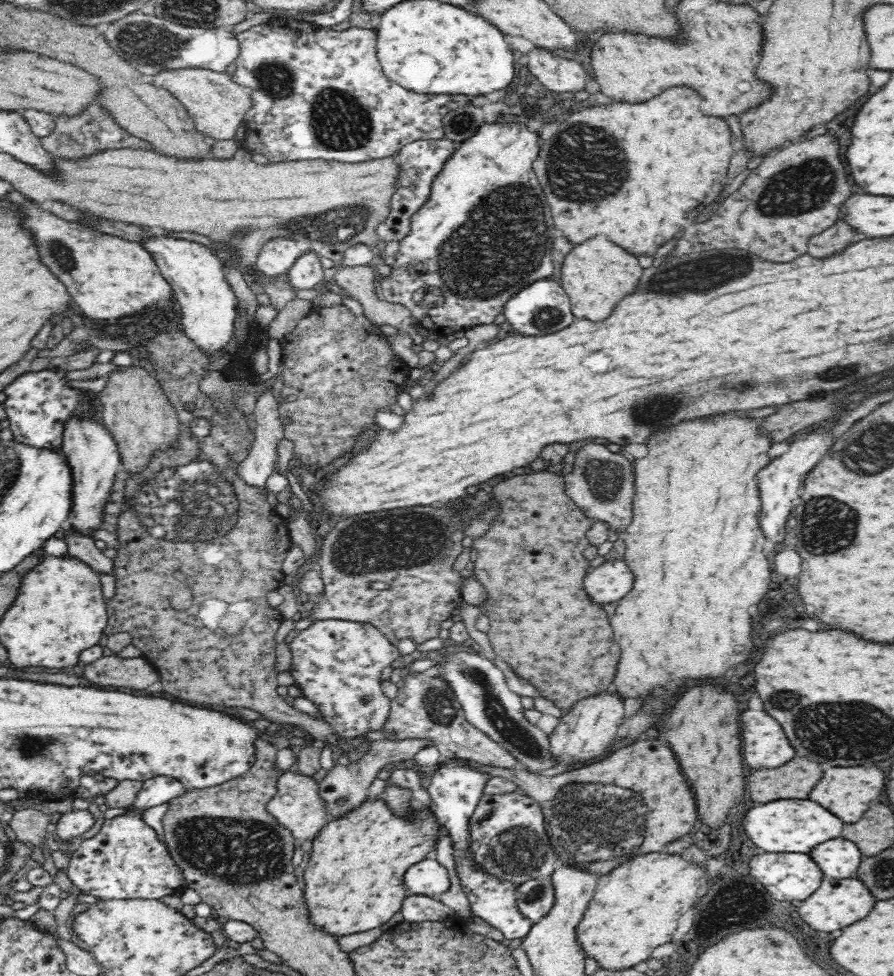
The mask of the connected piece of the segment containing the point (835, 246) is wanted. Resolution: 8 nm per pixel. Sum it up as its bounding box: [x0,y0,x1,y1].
[808,212,860,258]

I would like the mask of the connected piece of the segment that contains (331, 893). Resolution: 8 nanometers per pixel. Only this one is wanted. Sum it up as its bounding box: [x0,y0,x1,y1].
[304,796,440,936]

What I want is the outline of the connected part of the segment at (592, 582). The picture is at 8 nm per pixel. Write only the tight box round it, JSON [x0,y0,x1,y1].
[584,559,634,605]

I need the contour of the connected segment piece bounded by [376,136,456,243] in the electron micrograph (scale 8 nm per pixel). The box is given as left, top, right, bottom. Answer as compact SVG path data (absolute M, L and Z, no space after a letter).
M448 137L440 139L420 139L400 148L396 154L397 163L401 166L401 177L398 179L398 186L391 198L391 209L386 220L383 220L377 227L379 240L390 242L390 240L401 241L410 232L410 220L415 212L418 212L428 196L430 187L436 175L442 170L444 163L456 150L454 140Z

